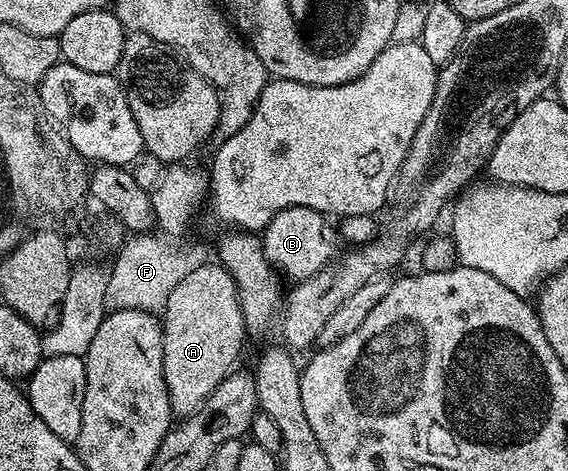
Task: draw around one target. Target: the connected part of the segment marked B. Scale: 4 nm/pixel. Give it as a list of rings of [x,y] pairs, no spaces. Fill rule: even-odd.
[[[286,206],[269,220],[267,229],[261,234],[263,251],[284,279],[302,280],[318,274],[336,257],[335,249],[341,242],[336,227],[331,227],[327,222],[330,221],[313,208],[300,206]]]

